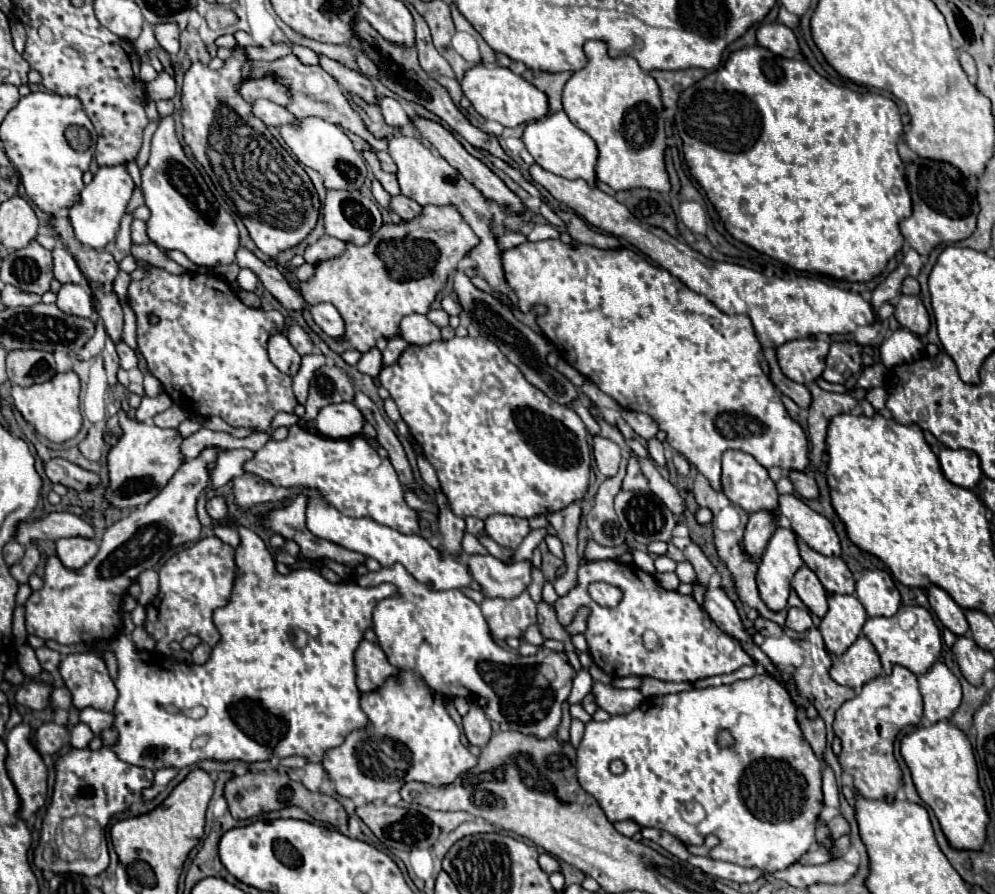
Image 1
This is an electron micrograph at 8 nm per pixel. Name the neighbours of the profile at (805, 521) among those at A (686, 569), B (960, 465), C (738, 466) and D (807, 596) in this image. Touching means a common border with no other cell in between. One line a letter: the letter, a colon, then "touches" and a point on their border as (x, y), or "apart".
A: apart
B: apart
C: touches (778, 504)
D: apart

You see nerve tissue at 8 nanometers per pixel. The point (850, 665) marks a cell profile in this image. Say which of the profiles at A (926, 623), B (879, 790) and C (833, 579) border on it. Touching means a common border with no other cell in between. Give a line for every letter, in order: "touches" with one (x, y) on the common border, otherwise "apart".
A: touches (875, 650)
B: touches (867, 682)
C: apart

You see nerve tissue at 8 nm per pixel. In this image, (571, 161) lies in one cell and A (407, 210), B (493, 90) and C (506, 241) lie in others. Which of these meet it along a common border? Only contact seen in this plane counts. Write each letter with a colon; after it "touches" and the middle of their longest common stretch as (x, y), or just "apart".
A: apart
B: touches (538, 120)
C: apart

